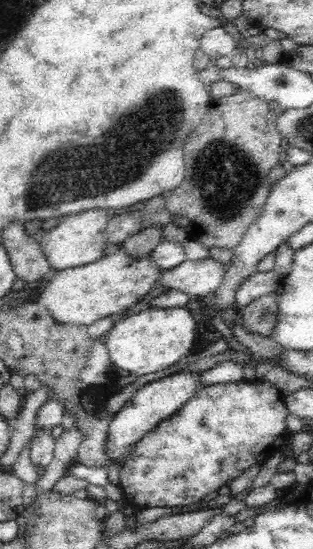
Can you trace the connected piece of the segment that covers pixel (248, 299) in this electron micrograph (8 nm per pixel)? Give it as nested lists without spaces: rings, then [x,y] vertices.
[[[273,269],[269,272],[255,272],[245,278],[239,288],[235,290],[235,302],[238,309],[251,304],[253,300],[265,296],[265,294],[275,293],[280,286],[279,276]]]

